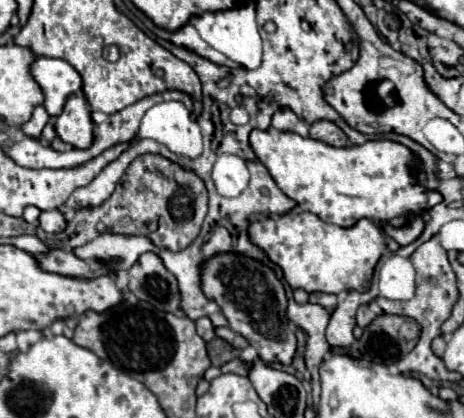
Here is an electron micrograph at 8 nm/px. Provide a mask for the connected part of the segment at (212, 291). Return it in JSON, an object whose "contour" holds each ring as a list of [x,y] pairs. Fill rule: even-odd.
{"contour":[[[218,253],[200,265],[200,287],[208,299],[220,305],[230,329],[240,333],[258,351],[264,363],[292,363],[296,337],[288,327],[288,297],[272,267],[242,253]]]}

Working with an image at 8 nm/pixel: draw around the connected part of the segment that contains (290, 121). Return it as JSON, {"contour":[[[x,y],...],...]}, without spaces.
{"contour":[[[278,109],[272,117],[272,127],[278,131],[292,131],[300,137],[308,137],[308,123],[300,119],[292,109]]]}

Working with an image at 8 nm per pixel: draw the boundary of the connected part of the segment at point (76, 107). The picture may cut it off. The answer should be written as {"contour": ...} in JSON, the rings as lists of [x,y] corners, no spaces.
{"contour":[[[74,93],[66,99],[54,129],[64,143],[70,143],[76,149],[88,149],[88,145],[92,145],[94,123],[90,117],[90,107],[80,93]]]}

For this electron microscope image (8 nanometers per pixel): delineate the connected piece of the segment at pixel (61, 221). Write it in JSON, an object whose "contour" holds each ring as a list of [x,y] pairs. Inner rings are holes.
{"contour":[[[54,209],[54,211],[42,211],[40,215],[40,227],[46,231],[46,233],[60,233],[66,229],[66,219],[64,215]]]}

